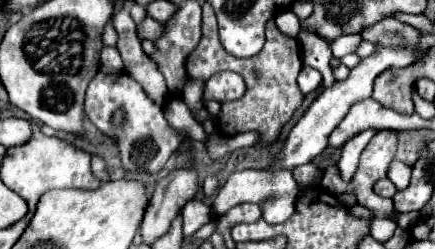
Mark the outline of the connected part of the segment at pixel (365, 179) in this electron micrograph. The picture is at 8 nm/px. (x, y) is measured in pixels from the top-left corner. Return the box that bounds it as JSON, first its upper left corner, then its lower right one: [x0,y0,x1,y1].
[321,130,397,218]

